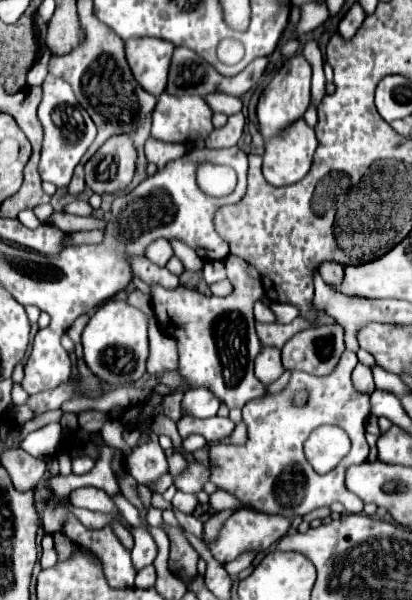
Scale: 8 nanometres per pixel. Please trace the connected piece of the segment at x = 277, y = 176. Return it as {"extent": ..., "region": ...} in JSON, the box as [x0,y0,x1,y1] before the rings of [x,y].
{"extent":[262,119,316,187],"region":[[[304,119],[302,123],[296,123],[294,129],[286,131],[282,143],[266,143],[262,167],[266,181],[276,187],[298,183],[310,171],[316,147],[316,133]]]}

